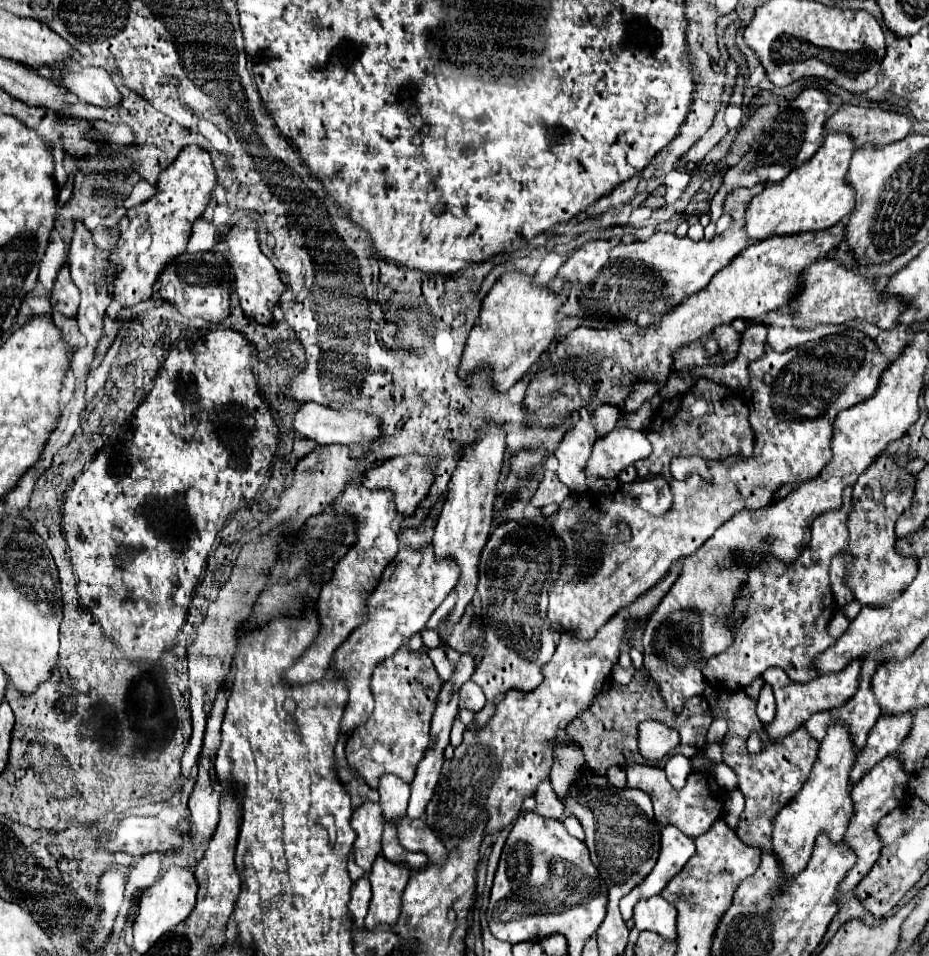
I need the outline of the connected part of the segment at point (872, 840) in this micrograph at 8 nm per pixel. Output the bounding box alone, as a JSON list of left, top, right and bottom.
[839,755,909,895]

